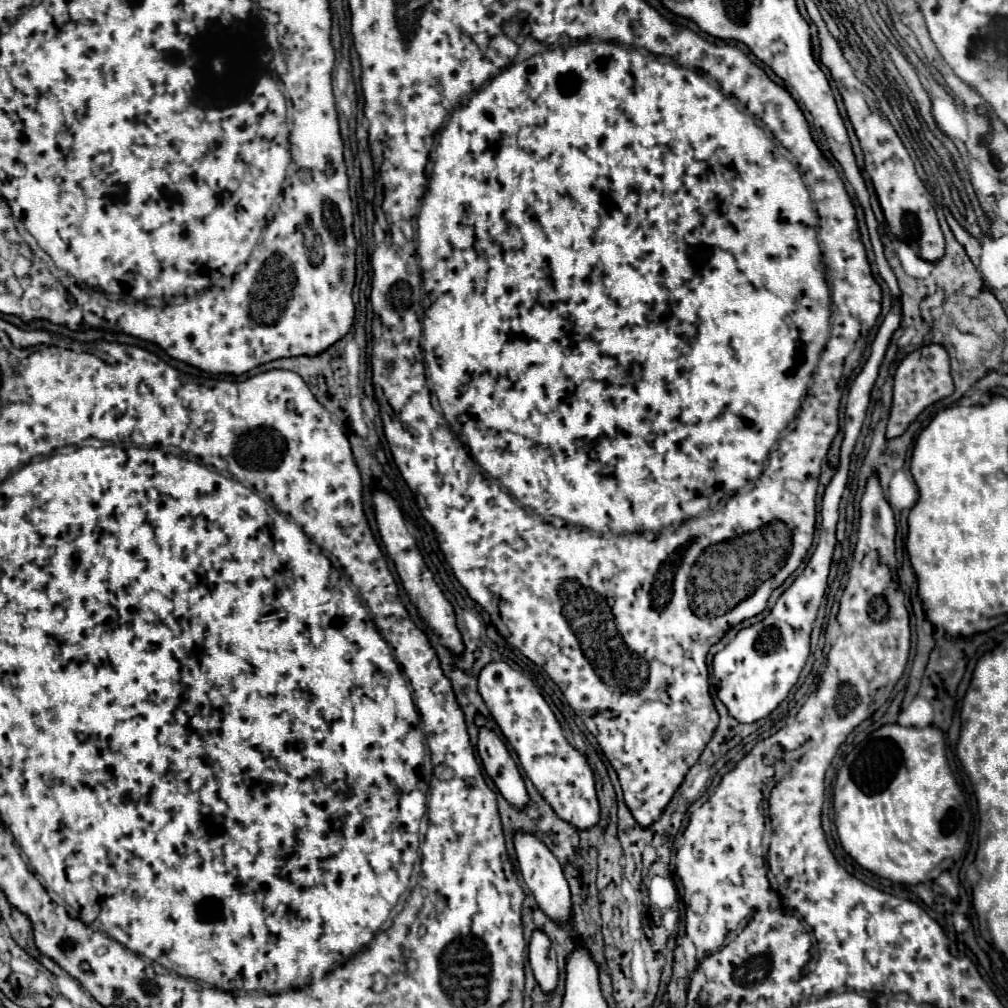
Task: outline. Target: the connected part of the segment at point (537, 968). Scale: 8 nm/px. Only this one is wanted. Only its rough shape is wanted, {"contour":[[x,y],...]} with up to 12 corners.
{"contour":[[545,932],[529,942],[529,964],[549,994],[557,986],[557,958]]}

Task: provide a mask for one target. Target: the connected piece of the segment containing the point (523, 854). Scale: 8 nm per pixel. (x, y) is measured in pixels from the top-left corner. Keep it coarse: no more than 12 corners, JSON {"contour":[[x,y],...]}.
{"contour":[[525,830],[513,836],[521,876],[553,920],[571,892],[553,852]]}

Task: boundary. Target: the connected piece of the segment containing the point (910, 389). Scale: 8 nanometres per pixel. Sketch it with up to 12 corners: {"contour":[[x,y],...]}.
{"contour":[[941,344],[911,352],[895,372],[887,438],[953,394]]}

